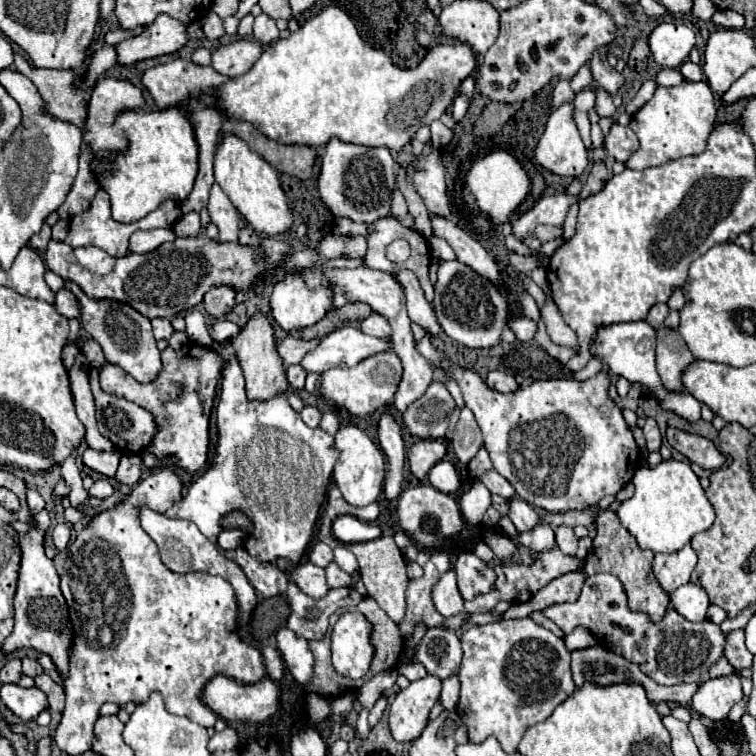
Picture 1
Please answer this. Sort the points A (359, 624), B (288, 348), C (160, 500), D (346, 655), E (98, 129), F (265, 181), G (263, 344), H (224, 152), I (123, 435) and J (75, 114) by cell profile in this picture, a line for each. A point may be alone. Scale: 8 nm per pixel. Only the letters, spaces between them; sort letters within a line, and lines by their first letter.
A D
B
C
E
F H
G
I
J

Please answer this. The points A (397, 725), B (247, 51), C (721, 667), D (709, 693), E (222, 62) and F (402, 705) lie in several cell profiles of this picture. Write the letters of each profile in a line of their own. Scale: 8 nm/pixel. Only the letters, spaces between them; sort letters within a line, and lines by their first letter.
A F
B E
C
D

